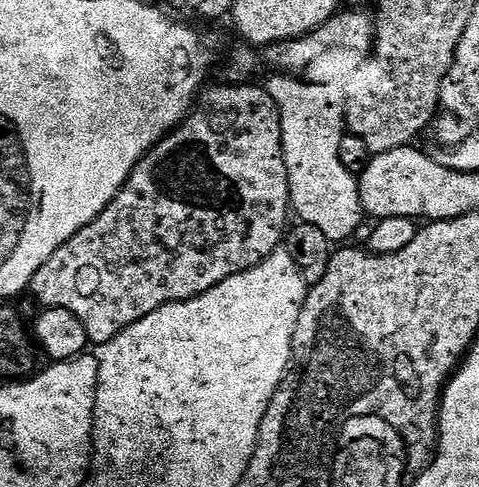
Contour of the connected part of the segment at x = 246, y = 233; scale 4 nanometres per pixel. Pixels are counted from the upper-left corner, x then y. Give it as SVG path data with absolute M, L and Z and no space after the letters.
M224 83L214 89L206 88L196 98L195 104L185 120L173 132L164 137L155 148L145 154L143 160L133 168L133 173L127 183L117 192L113 202L106 207L91 223L87 223L39 271L35 271L33 282L29 285L28 292L34 293L42 302L42 306L50 309L66 309L76 315L83 323L90 342L94 346L105 345L112 337L118 337L129 325L139 323L151 311L176 301L190 301L193 297L211 291L228 277L239 275L259 263L263 263L271 254L282 248L287 236L287 226L291 206L289 203L289 172L283 153L283 135L281 134L281 120L279 107L275 107L275 99L271 99L268 88L253 85L254 83Z

